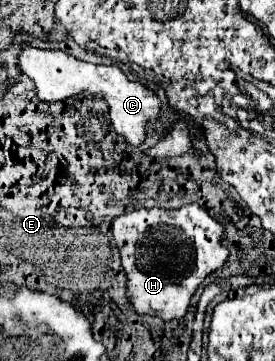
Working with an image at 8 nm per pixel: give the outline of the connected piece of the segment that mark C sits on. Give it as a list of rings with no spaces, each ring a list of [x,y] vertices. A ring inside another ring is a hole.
[[[22,43],[22,51],[18,55],[18,67],[24,75],[28,75],[36,85],[36,95],[40,101],[54,103],[64,101],[78,93],[94,93],[100,95],[110,109],[110,119],[118,135],[122,135],[128,143],[142,147],[148,125],[158,121],[162,101],[160,97],[138,81],[130,81],[120,67],[116,65],[94,65],[80,61],[60,49],[38,49],[30,43]]]

